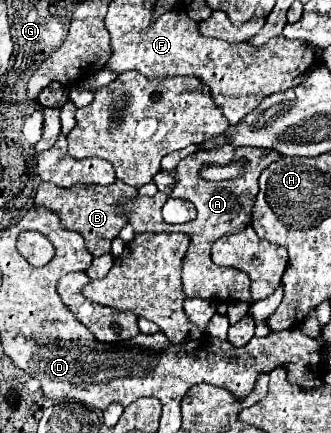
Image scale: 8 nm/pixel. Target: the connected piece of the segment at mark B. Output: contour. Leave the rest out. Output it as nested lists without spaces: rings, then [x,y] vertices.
[[[119,179],[113,185],[73,185],[73,189],[61,189],[53,183],[41,183],[35,195],[35,205],[47,207],[59,215],[61,225],[69,231],[79,231],[85,239],[85,247],[93,257],[101,257],[111,251],[111,241],[119,235],[121,227],[129,223],[129,217],[121,211],[121,205],[133,201],[139,191]]]

